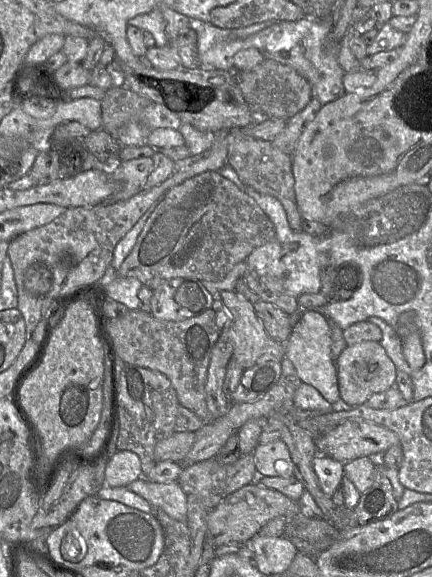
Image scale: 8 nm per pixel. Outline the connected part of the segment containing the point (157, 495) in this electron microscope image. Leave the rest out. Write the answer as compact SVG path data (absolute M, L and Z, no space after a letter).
M140 477L126 488L144 498L152 509L162 510L175 520L187 522L187 495L178 481L155 483Z

